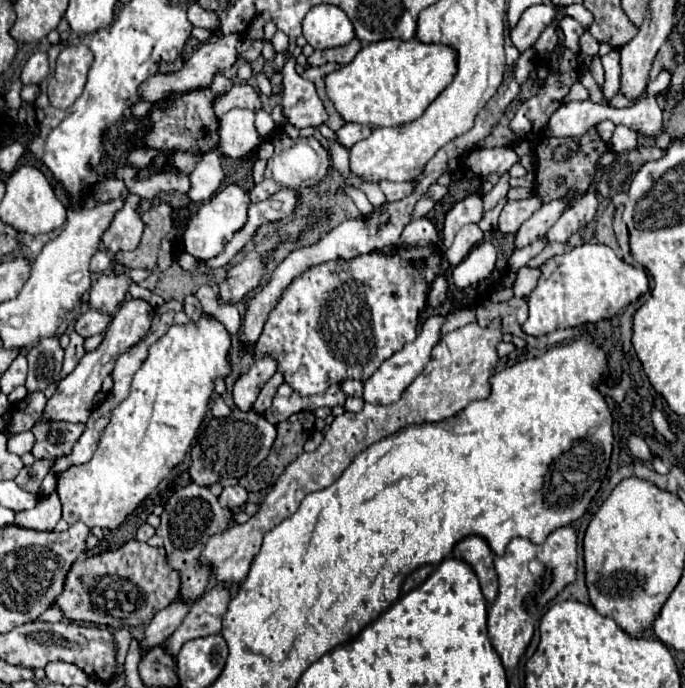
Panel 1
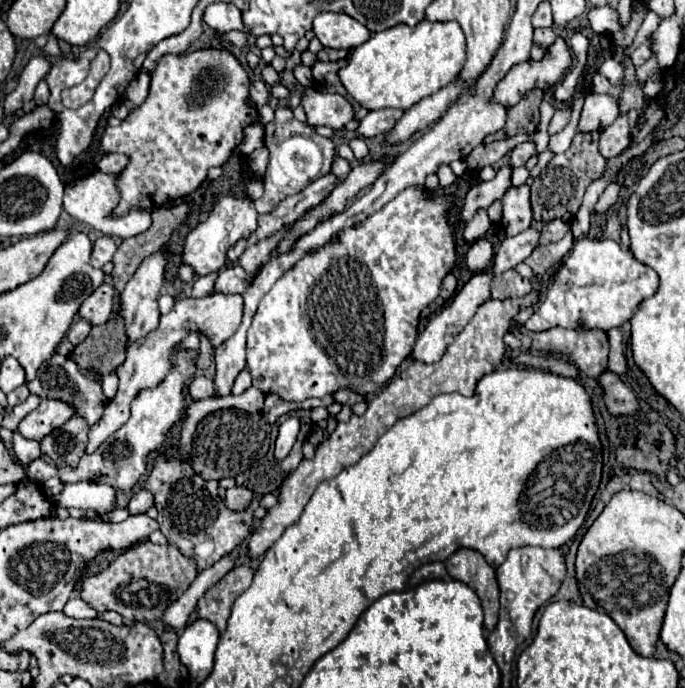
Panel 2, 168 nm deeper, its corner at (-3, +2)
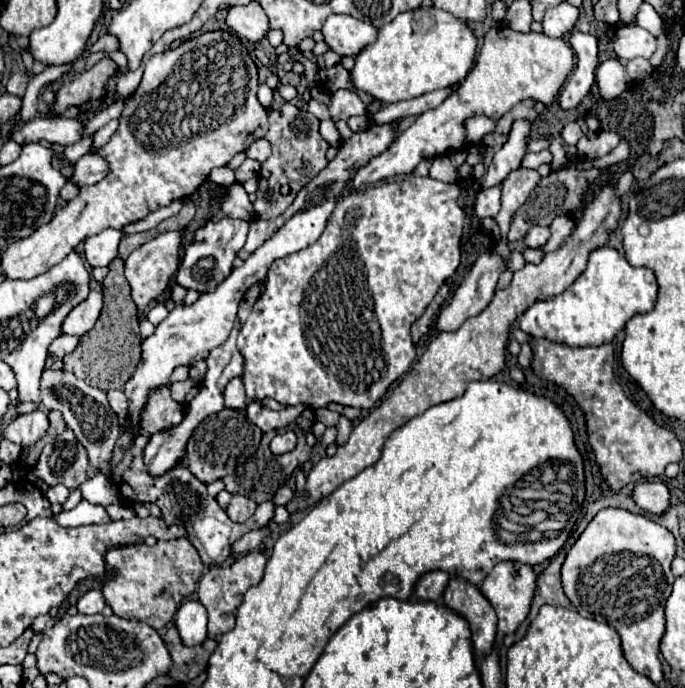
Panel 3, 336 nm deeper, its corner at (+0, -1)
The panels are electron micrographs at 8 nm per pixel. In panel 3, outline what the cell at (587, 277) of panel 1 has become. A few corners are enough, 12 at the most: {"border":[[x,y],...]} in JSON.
{"border":[[591,251],[563,293],[531,305],[527,335],[609,343],[657,299],[651,269]]}

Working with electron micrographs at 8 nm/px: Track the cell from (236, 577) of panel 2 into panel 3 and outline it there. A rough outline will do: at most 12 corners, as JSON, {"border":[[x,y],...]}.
{"border":[[251,553],[209,567],[197,597],[209,613],[209,637],[235,625],[249,587],[267,559]]}

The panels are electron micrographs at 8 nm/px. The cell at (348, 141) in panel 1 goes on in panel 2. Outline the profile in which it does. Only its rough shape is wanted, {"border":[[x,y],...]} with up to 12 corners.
{"border":[[400,108],[370,110],[360,120],[364,138],[388,132],[402,118]]}

